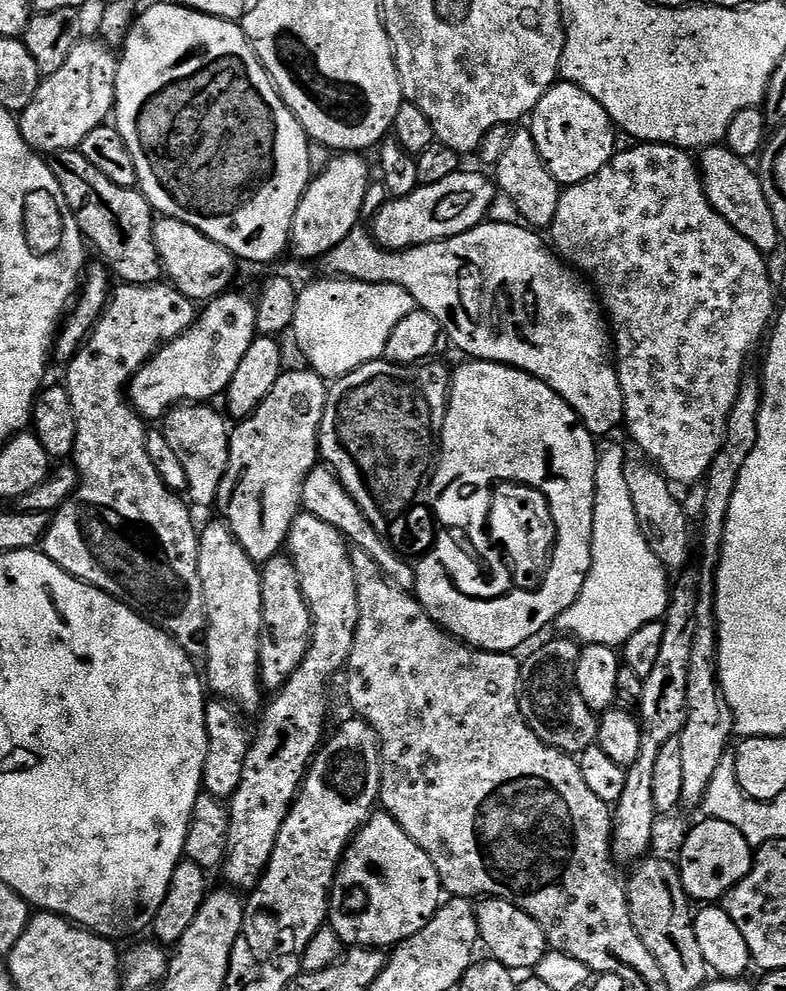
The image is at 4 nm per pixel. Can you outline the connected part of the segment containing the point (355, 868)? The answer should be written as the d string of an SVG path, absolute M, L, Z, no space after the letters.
M380 810L352 837L340 861L330 893L330 926L345 945L388 950L418 934L441 903L442 889L434 862L394 818Z

